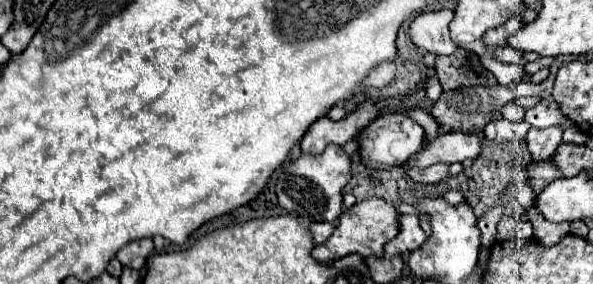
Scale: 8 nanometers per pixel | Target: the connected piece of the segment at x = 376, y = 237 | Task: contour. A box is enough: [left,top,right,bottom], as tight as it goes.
[313,198,399,262]

